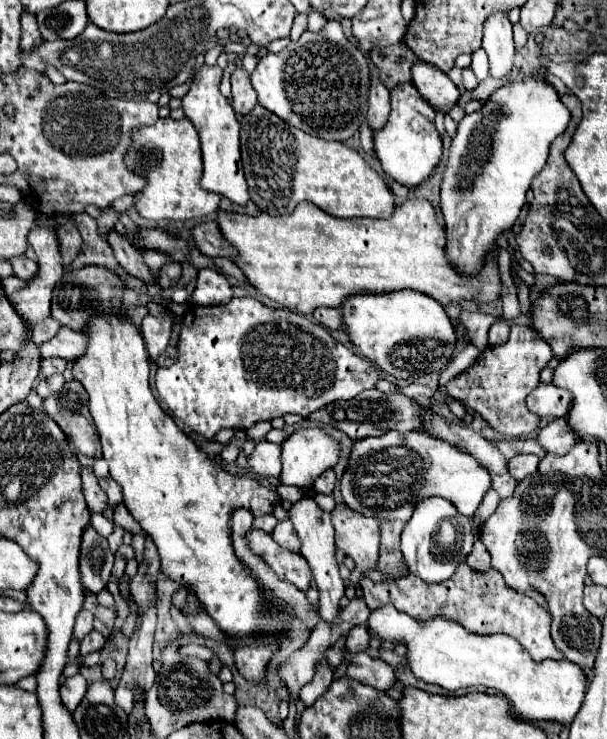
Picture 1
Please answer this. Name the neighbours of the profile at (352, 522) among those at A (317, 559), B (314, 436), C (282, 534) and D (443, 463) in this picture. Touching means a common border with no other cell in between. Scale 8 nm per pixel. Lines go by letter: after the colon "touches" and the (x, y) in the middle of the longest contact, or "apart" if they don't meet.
A: touches (334, 531)
B: apart
C: apart
D: touches (360, 512)

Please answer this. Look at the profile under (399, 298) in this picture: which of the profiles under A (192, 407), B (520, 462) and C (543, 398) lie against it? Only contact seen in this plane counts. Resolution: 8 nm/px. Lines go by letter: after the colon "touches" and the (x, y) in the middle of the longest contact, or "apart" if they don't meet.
A: touches (363, 355)
B: apart
C: apart

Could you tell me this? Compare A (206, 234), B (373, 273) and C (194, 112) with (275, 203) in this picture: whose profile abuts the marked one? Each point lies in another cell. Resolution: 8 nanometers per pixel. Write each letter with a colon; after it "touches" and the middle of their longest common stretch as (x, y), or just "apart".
A: apart
B: touches (328, 213)
C: touches (241, 161)

